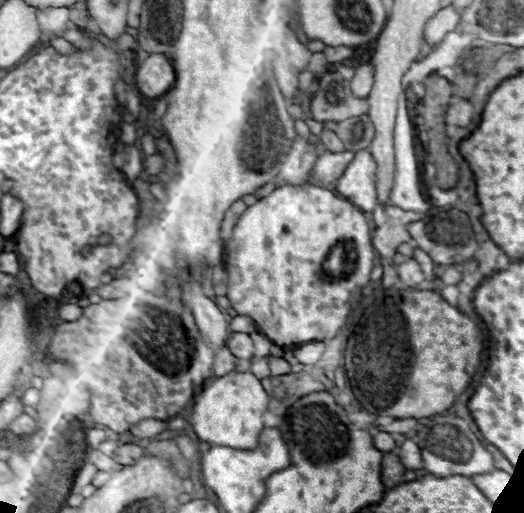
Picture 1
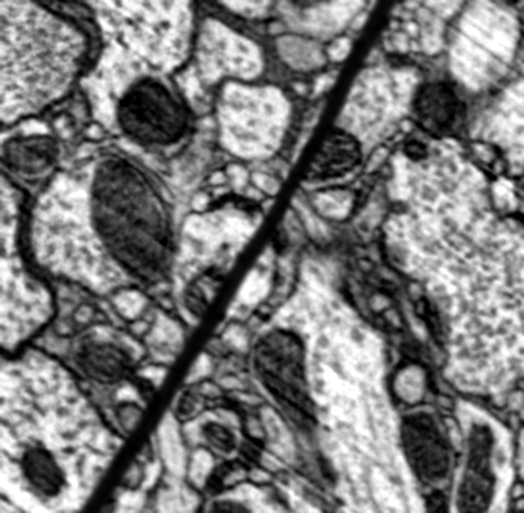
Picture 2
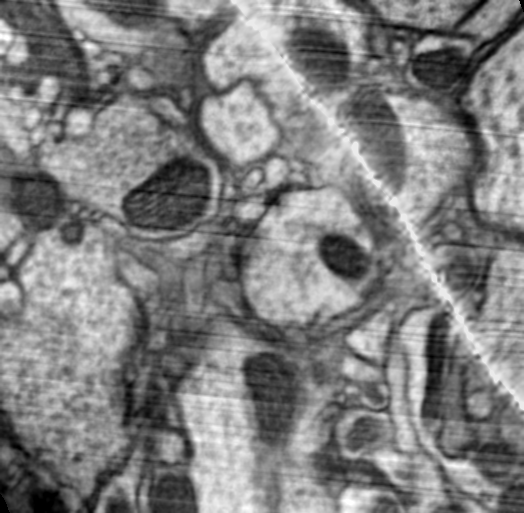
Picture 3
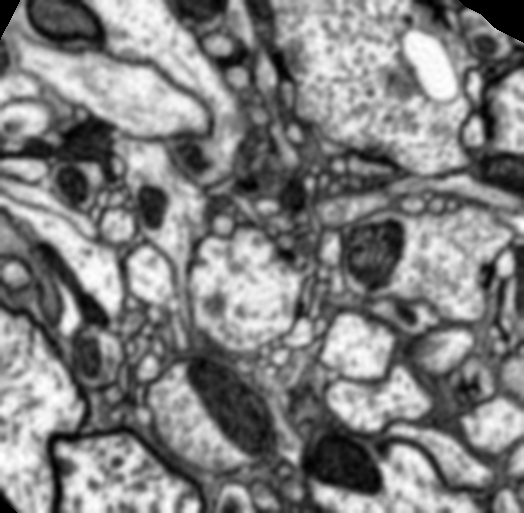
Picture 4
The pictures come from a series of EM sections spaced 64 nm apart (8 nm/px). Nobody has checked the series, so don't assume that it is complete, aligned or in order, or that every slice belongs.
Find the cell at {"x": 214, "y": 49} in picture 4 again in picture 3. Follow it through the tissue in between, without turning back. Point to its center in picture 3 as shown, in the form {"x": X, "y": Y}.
{"x": 172, "y": 447}

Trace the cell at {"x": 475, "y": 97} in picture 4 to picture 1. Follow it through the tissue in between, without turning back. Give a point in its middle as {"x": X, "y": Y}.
{"x": 12, "y": 209}

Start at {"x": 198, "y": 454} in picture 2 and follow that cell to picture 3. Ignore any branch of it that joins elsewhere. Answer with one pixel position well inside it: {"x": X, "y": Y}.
{"x": 394, "y": 467}

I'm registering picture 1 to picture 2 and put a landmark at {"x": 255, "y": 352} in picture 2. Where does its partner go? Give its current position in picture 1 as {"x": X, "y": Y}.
{"x": 279, "y": 160}

